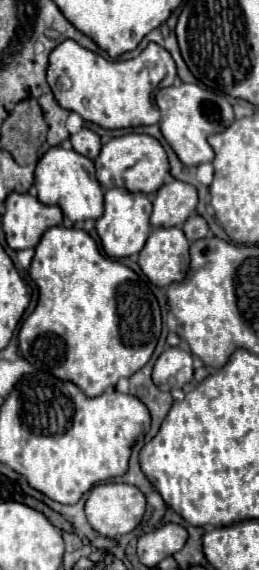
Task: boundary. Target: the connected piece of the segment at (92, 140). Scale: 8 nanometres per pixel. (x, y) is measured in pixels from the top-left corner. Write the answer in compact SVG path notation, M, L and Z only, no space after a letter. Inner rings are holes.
M83 127L79 133L71 135L69 141L71 141L71 145L73 145L73 149L77 153L81 153L81 155L85 155L89 159L97 159L99 151L101 151L101 139L99 139L99 135L93 133L87 127Z

